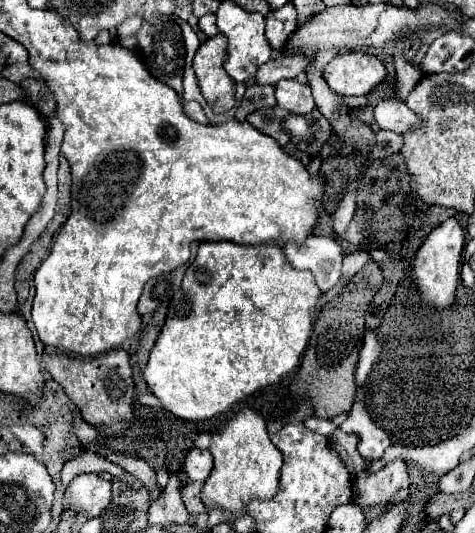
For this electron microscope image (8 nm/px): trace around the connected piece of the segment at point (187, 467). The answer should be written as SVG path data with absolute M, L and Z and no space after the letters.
M193 448L183 464L183 472L187 476L187 480L205 480L209 476L213 468L213 460L211 460L211 452L209 450L199 450Z

